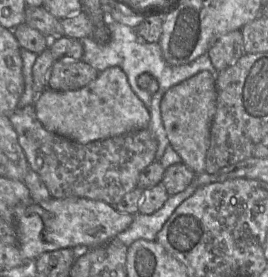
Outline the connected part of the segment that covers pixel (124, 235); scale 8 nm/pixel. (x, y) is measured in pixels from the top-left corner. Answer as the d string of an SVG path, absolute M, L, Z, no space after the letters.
M195 176L184 191L170 196L158 211L150 215L135 214L132 224L126 230L119 233L116 238L126 247L129 247L133 242L139 239L148 241L156 240L157 234L160 232L165 222L170 218L177 207L190 197L196 189Z

